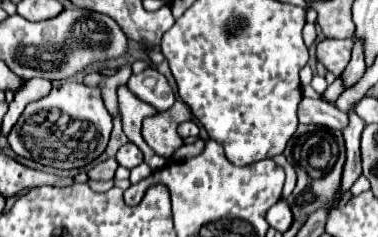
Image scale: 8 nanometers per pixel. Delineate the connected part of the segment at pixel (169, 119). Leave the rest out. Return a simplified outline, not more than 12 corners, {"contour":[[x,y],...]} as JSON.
{"contour":[[179,100],[143,120],[145,142],[163,158],[184,144],[177,126],[195,120]]}

